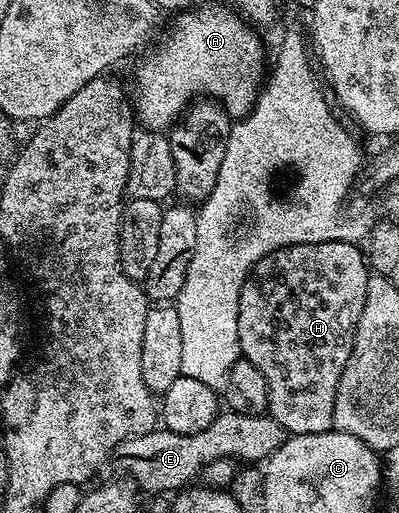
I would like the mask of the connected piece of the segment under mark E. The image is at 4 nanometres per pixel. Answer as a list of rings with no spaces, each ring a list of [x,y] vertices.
[[[227,409],[200,433],[179,435],[174,431],[154,429],[146,435],[124,439],[115,452],[115,463],[117,459],[117,467],[121,470],[118,472],[131,477],[142,492],[177,493],[188,488],[202,469],[217,460],[238,459],[243,463],[268,460],[286,438],[287,433],[268,414],[237,414]]]

